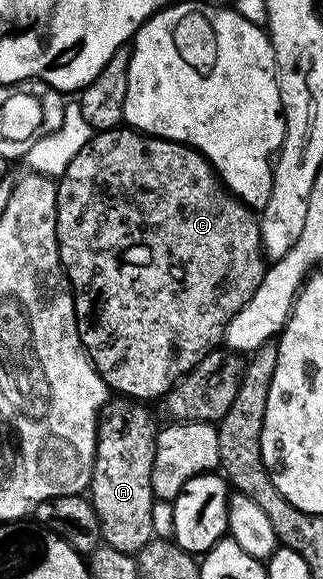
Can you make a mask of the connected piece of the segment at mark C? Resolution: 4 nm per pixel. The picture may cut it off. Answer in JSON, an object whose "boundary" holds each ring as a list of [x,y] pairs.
{"boundary":[[[118,126],[93,134],[86,145],[76,152],[57,180],[57,245],[65,277],[73,288],[75,302],[75,330],[81,335],[93,365],[114,393],[134,396],[137,400],[160,401],[206,355],[212,353],[225,338],[225,328],[251,302],[259,282],[263,282],[267,261],[261,250],[261,222],[258,213],[234,196],[206,156],[189,144],[164,140],[161,136],[147,136],[135,128]]]}

